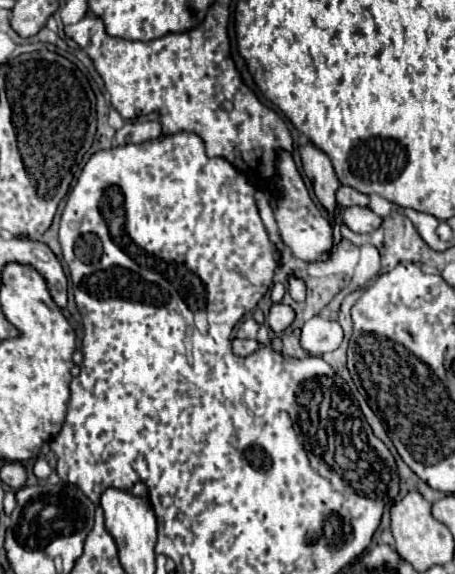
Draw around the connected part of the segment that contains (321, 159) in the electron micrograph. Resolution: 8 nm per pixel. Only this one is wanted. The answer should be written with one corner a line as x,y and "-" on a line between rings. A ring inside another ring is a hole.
312,144
302,146
300,148
300,156
302,156
304,174
312,180
314,194
316,194
318,202
326,208
326,212
330,216
330,224
334,224
334,212
338,208
336,190
340,188
340,182
336,178
332,162
322,150
318,150

